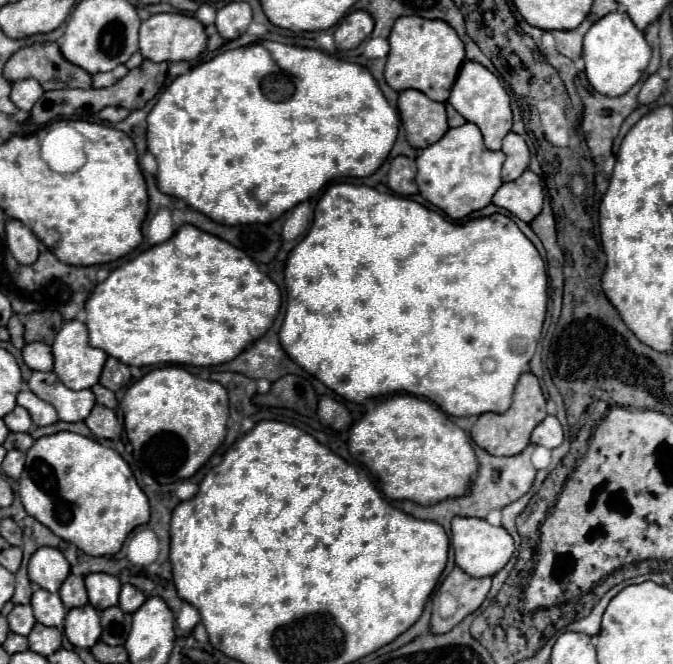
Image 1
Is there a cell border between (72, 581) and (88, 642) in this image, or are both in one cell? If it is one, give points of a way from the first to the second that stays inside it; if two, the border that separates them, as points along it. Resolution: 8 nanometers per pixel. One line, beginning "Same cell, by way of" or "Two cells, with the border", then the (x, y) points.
Two cells, with the border (67, 611), (70, 611), (72, 608), (87, 606), (89, 603)

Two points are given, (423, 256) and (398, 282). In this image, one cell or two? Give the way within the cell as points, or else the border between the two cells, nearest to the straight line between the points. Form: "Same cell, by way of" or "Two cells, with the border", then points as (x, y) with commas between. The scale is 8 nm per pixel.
Same cell, by way of (412, 270)

